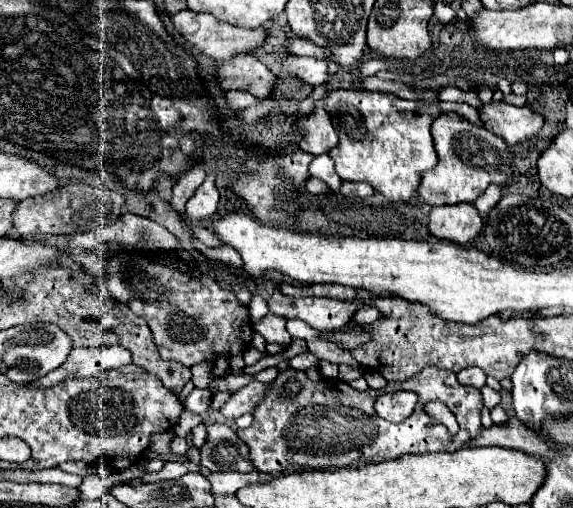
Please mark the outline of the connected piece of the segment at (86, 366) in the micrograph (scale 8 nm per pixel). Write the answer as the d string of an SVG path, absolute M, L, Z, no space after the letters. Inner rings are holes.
M97 346L97 348L73 348L69 358L51 374L41 376L31 382L39 388L51 388L67 378L89 378L97 376L105 370L115 370L119 366L129 364L129 352L121 350L121 346Z

